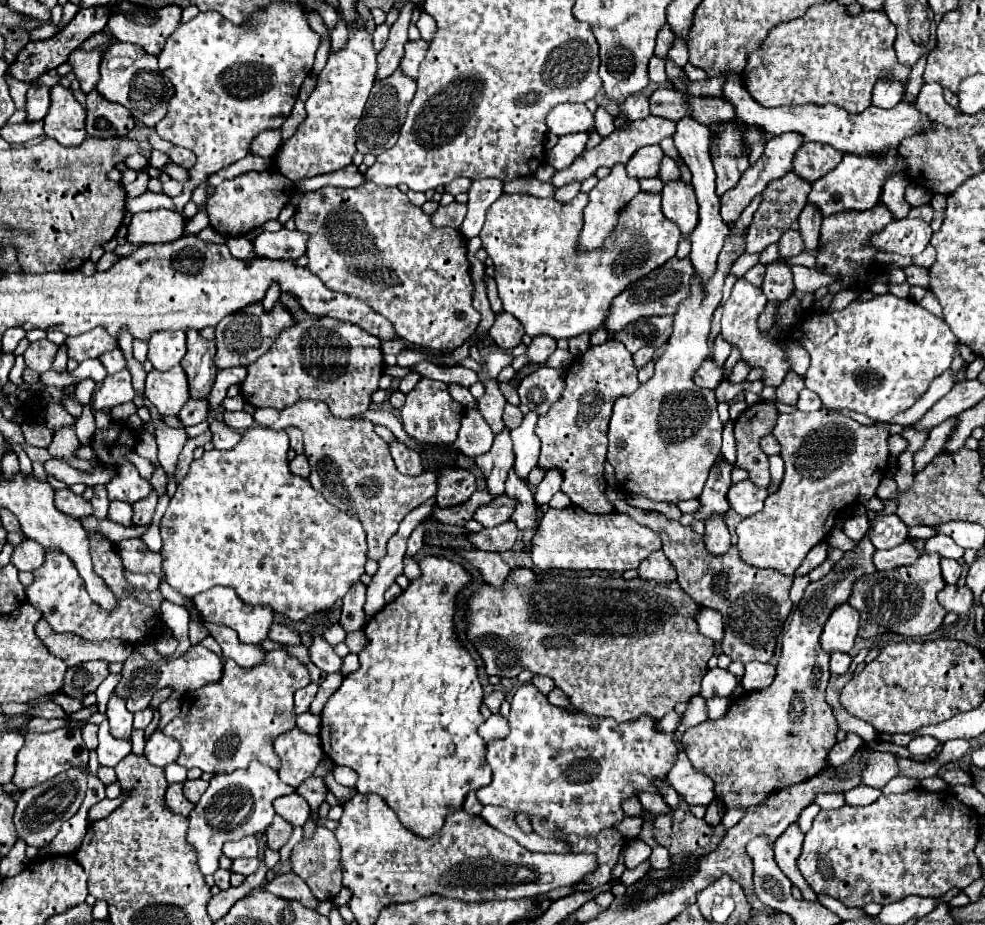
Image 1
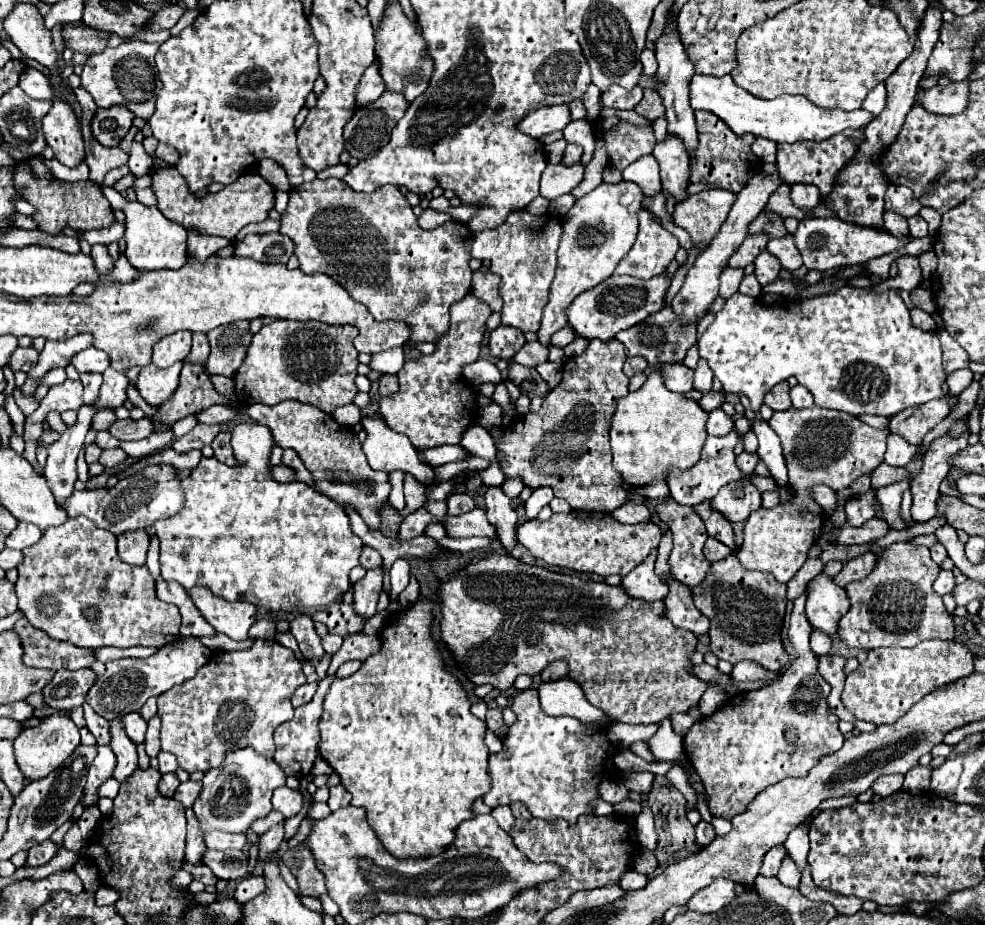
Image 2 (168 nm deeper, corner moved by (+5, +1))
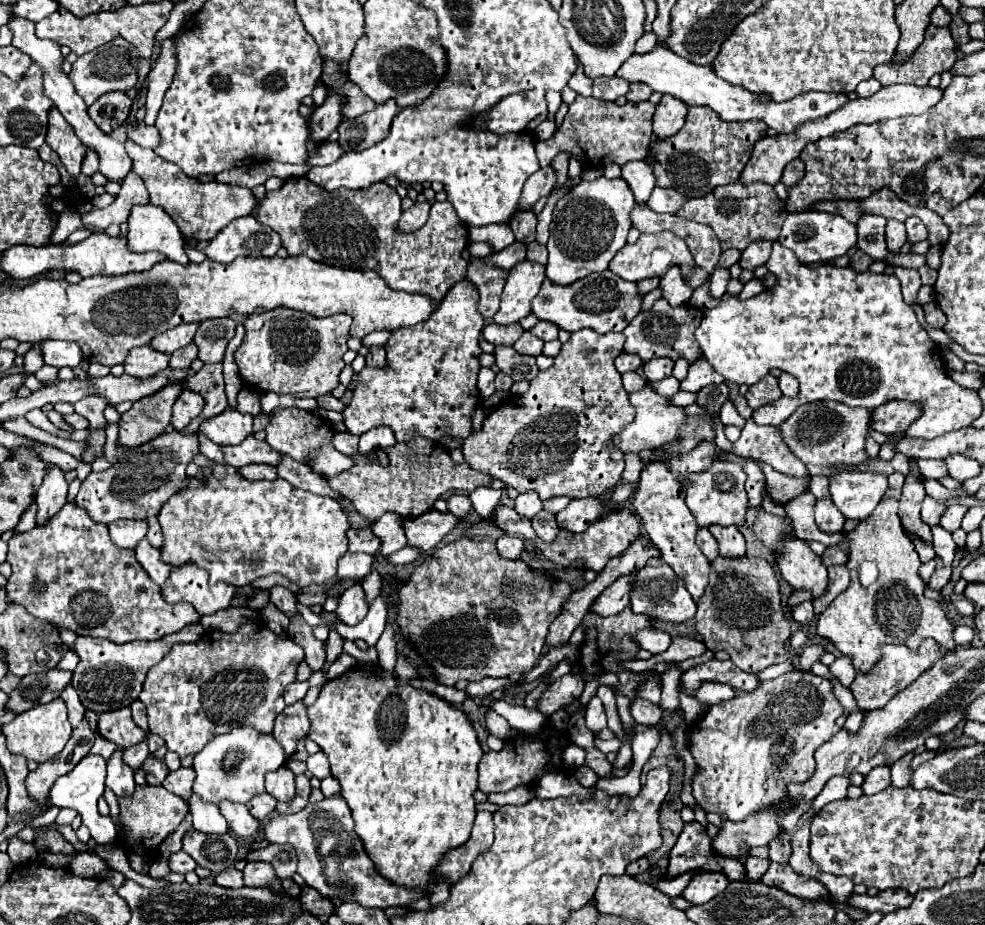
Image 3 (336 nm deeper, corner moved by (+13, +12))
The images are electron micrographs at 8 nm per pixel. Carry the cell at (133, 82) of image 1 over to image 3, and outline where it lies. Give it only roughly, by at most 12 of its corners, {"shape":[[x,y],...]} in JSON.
{"shape":[[115,38],[79,56],[69,72],[91,106],[137,88],[137,48]]}

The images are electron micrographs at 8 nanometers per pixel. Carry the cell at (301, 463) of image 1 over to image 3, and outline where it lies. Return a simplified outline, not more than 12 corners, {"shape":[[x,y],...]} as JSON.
{"shape":[[247,464],[239,472],[249,480],[275,480],[277,468]]}

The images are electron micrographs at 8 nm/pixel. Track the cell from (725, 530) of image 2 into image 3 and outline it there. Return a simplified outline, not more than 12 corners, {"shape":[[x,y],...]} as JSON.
{"shape":[[709,526],[719,542],[719,554],[745,554],[743,534],[735,526]]}

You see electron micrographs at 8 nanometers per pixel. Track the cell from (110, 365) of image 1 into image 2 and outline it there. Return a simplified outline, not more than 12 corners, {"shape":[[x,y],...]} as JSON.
{"shape":[[87,347],[73,355],[79,373],[103,373],[109,367],[105,351]]}

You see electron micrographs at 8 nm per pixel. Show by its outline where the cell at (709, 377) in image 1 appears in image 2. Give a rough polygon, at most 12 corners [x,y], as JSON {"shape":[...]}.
{"shape":[[683,363],[659,367],[669,391],[693,389],[693,371]]}

